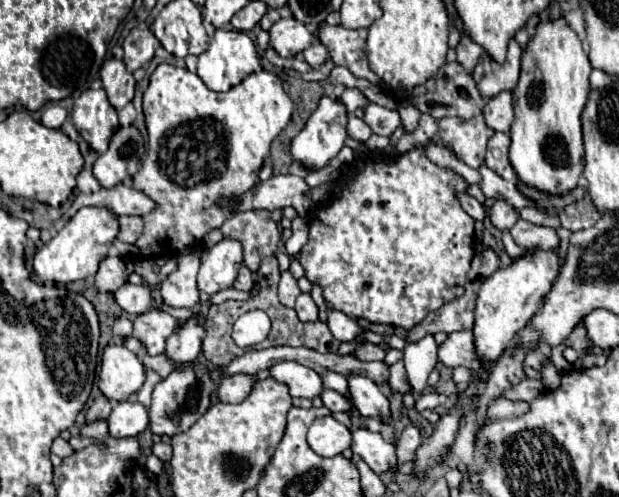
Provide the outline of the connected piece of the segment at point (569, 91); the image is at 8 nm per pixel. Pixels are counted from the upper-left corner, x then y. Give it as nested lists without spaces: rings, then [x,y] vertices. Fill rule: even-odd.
[[[560,16],[556,20],[546,20],[536,26],[536,34],[530,38],[528,46],[522,52],[522,70],[516,88],[512,90],[514,96],[514,122],[510,128],[510,162],[520,180],[528,186],[534,186],[542,192],[562,194],[572,190],[578,184],[578,178],[584,170],[584,140],[582,140],[582,110],[588,102],[590,94],[590,60],[588,54],[582,50],[582,42],[576,32],[566,24]]]

